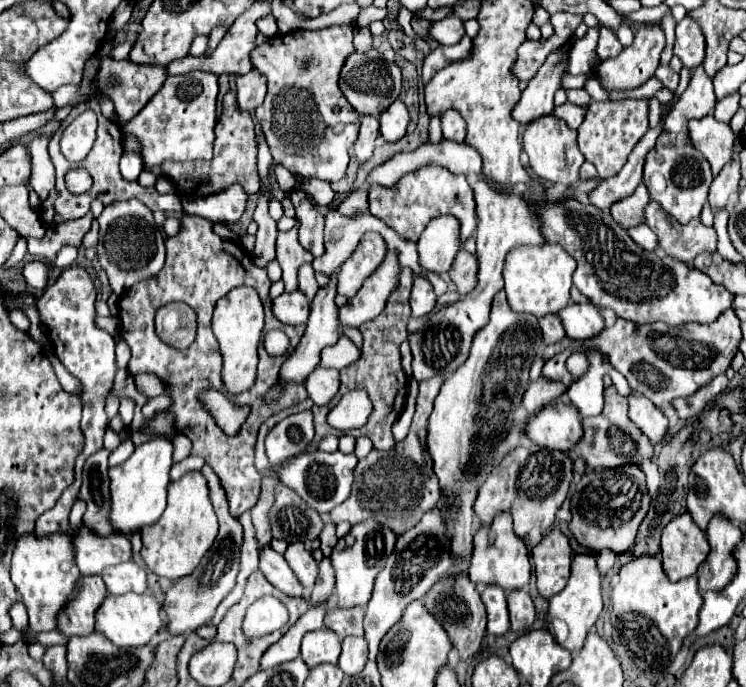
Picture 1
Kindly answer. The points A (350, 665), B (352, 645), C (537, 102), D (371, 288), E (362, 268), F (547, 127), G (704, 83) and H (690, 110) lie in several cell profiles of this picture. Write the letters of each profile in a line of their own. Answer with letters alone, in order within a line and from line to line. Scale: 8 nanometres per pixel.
A B
C
D
E
F
G H

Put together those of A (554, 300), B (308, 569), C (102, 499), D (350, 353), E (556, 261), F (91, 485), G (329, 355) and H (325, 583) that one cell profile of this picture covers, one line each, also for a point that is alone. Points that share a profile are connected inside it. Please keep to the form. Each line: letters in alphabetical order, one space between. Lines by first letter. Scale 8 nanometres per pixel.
A E
B
C F
D G
H

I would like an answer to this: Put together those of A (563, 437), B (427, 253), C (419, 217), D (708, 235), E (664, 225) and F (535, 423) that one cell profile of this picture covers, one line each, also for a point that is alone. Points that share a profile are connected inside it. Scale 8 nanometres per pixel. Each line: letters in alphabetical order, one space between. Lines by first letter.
A F
B
C
D E

